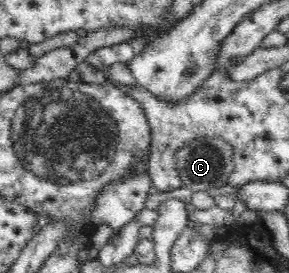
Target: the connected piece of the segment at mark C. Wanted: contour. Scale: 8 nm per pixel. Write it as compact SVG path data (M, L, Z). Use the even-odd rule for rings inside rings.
M203 136L183 142L174 153L174 168L180 179L180 185L189 187L193 193L219 189L229 182L229 175L235 169L235 150L221 136Z

